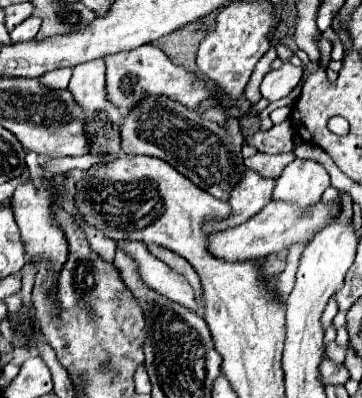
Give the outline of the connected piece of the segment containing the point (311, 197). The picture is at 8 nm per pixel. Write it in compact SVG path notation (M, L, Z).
M296 159L284 169L284 175L276 181L272 199L292 203L298 211L308 211L322 199L322 193L328 187L330 177L320 163Z

